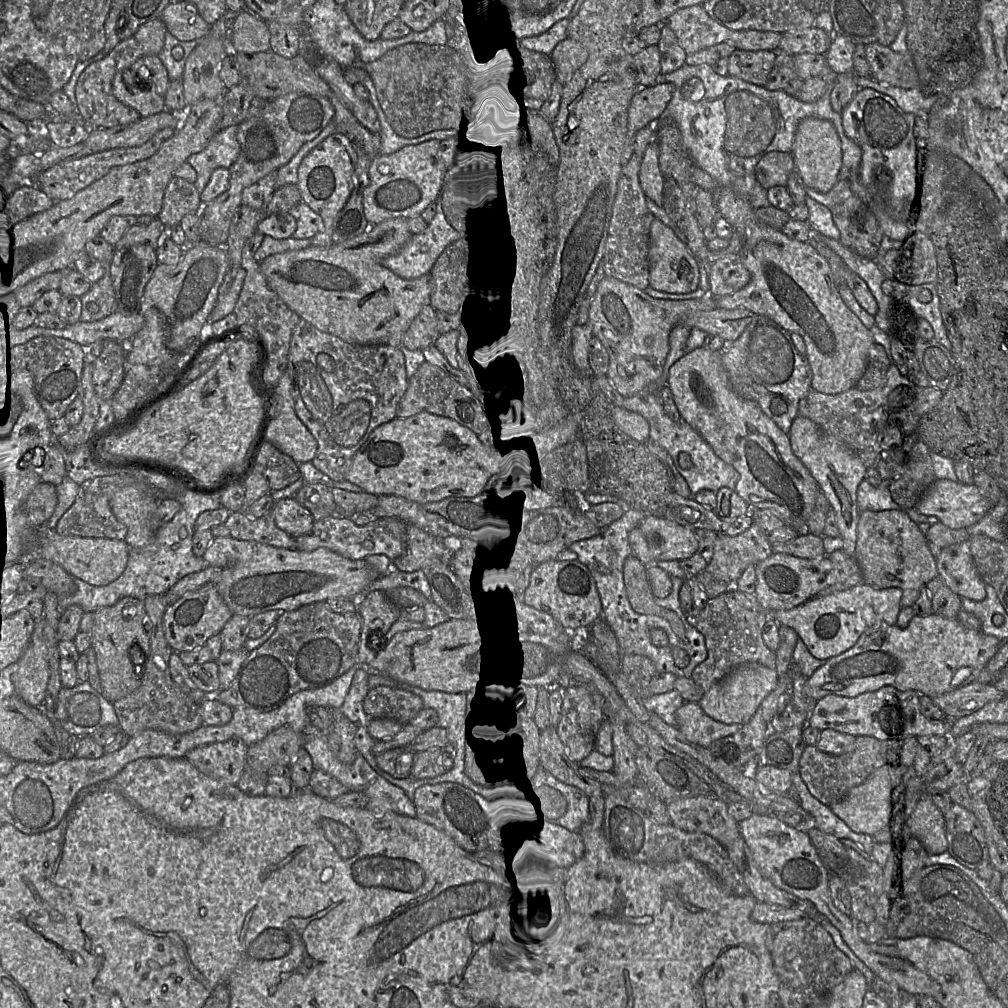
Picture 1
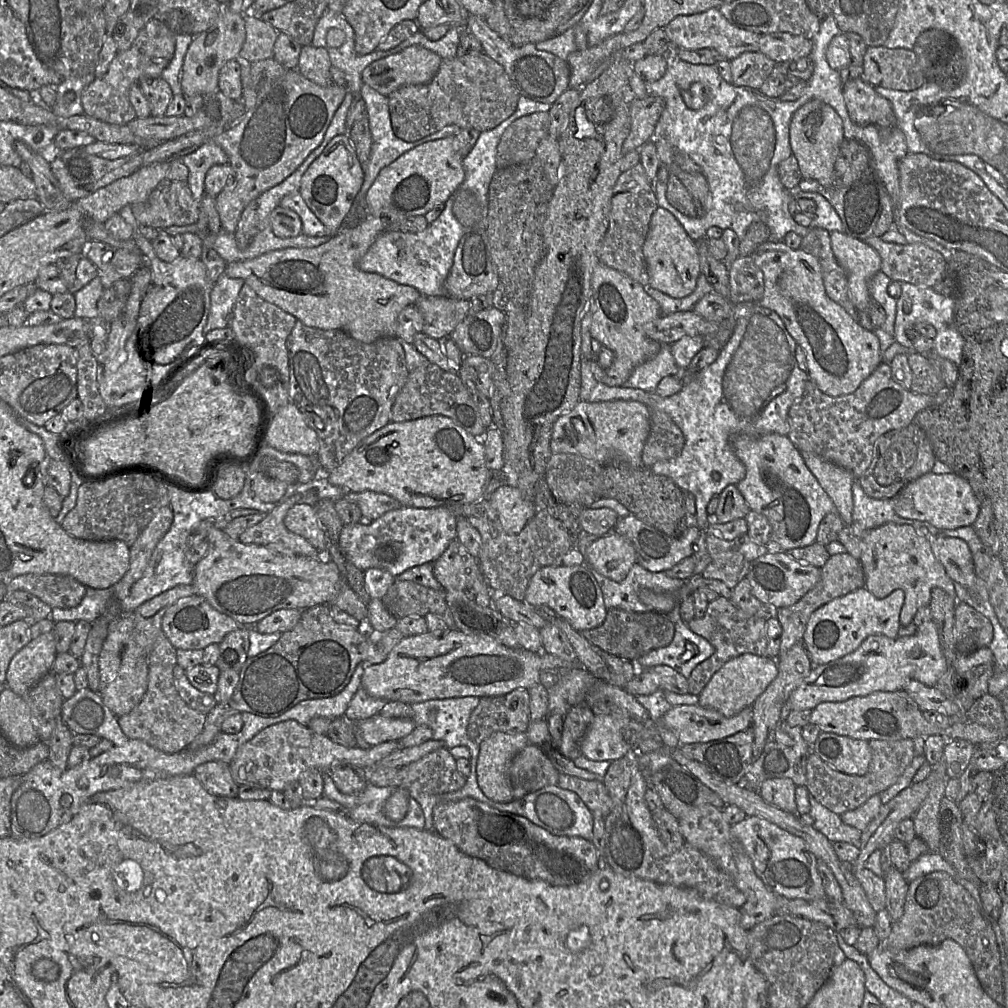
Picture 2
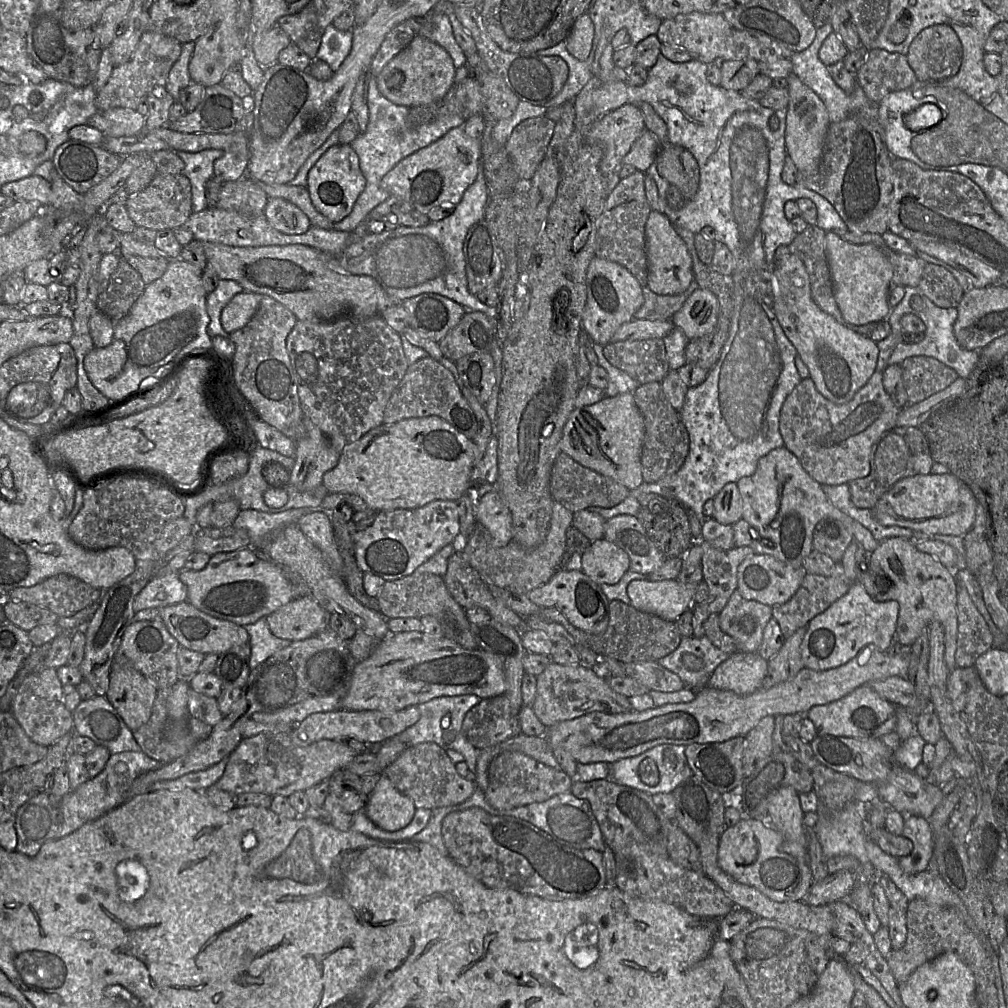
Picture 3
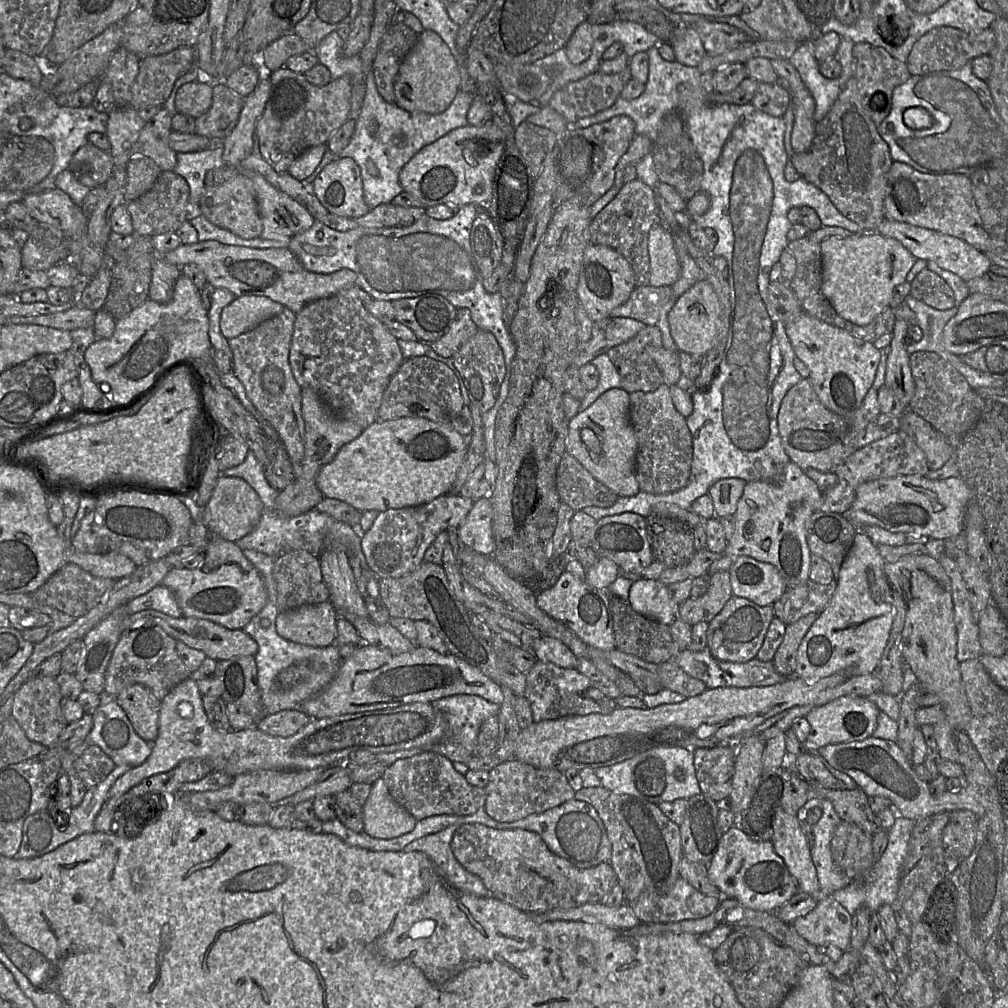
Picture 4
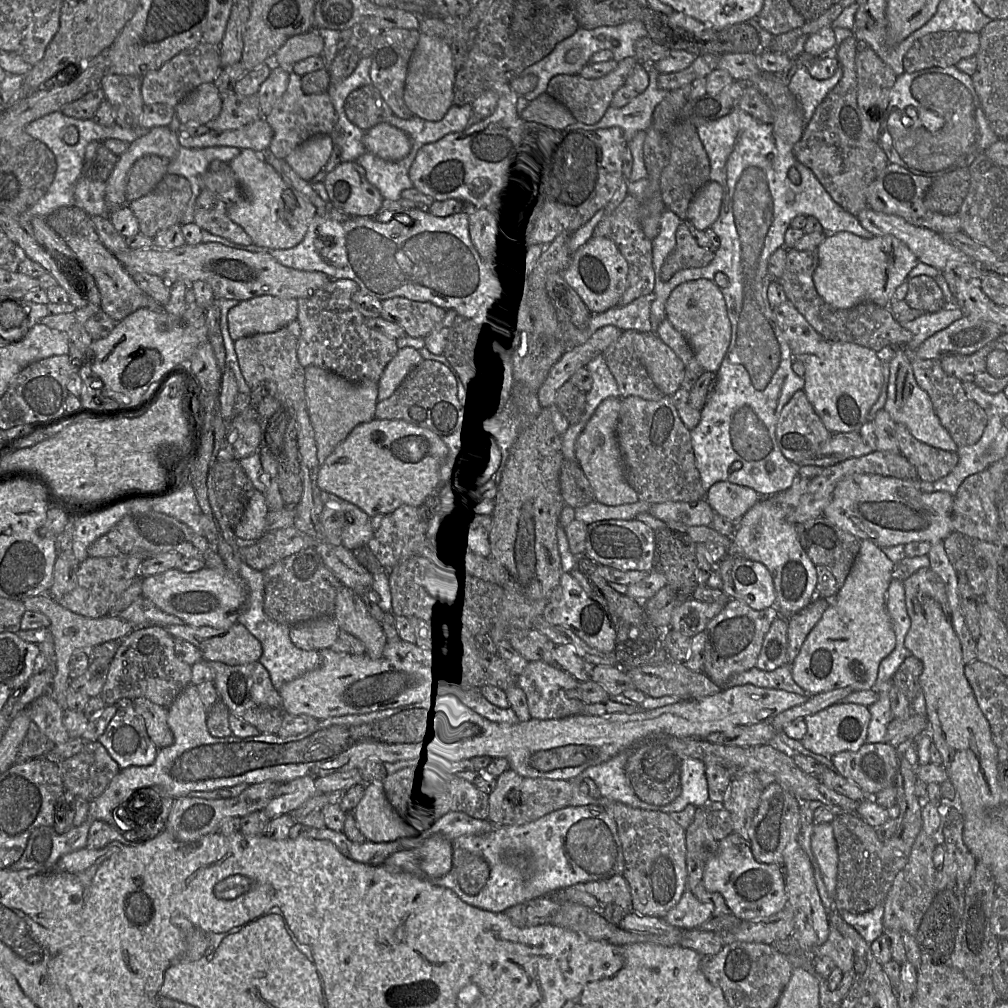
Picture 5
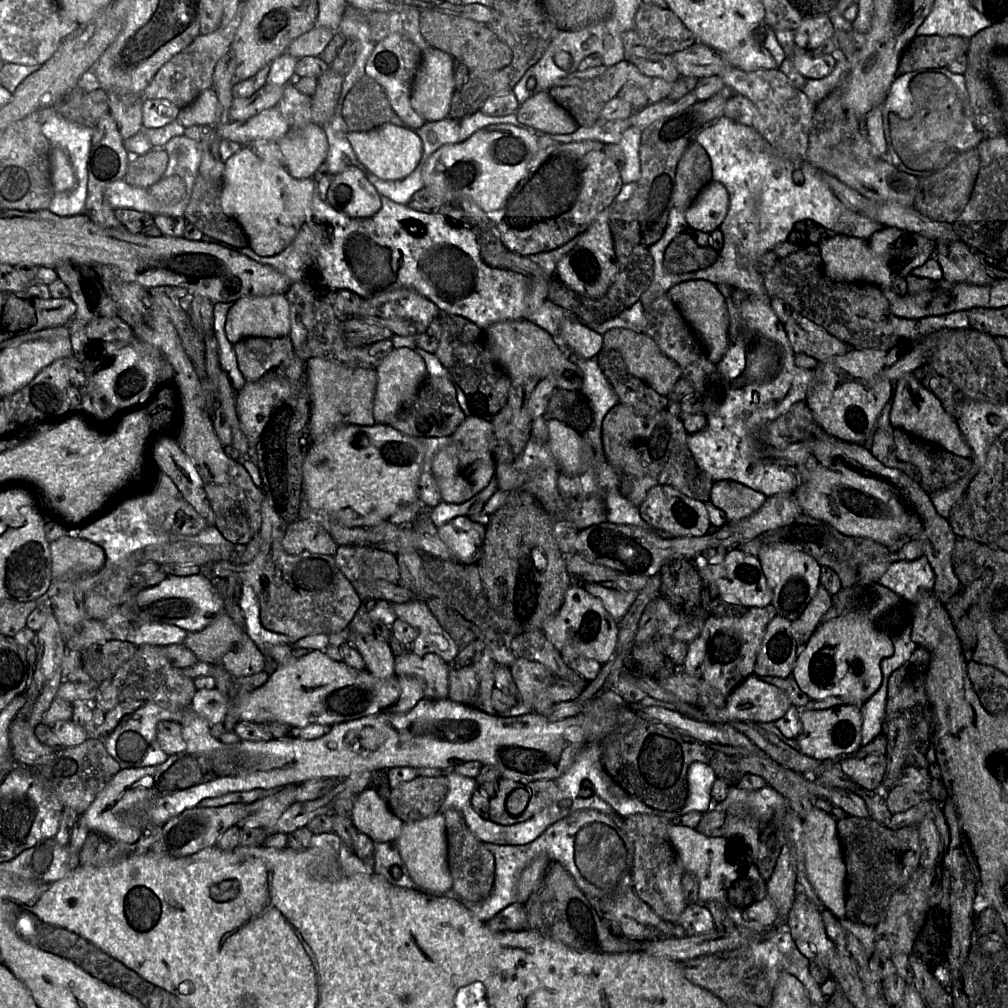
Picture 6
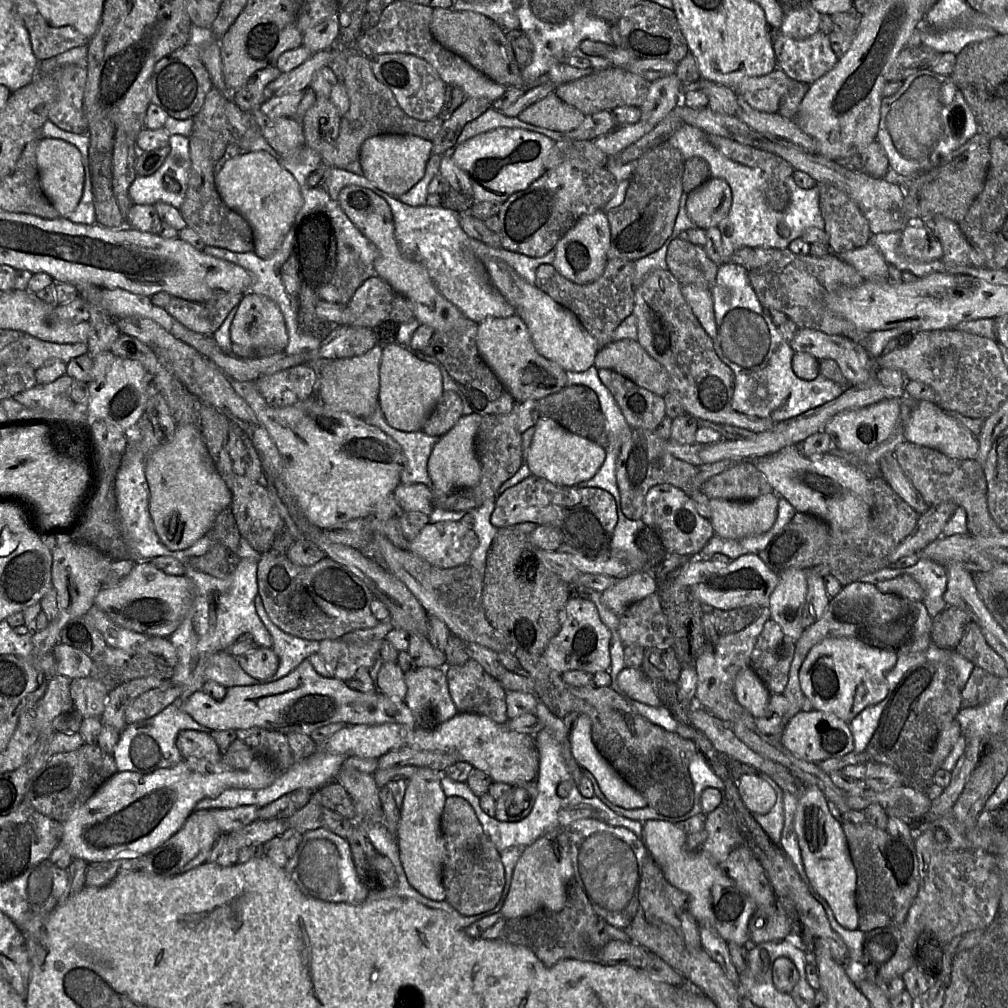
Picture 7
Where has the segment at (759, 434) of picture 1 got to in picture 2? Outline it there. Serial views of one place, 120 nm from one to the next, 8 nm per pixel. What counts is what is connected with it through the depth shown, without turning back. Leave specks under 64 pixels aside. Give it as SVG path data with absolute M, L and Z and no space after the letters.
M778 433L762 436L735 434L731 437L730 443L736 456L746 468L744 478L736 484L737 489L746 500L749 508L763 514L772 527L771 540L767 544L770 550L787 552L790 549L805 547L816 542L821 520L825 515L837 512L837 509L789 437Z

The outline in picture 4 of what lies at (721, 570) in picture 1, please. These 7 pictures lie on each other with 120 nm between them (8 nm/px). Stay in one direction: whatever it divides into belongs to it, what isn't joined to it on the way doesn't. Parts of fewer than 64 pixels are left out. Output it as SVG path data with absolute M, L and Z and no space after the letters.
M720 571L710 576L710 588L699 598L688 598L678 609L678 618L691 626L699 622L710 622L724 608L729 599L733 596L729 571Z

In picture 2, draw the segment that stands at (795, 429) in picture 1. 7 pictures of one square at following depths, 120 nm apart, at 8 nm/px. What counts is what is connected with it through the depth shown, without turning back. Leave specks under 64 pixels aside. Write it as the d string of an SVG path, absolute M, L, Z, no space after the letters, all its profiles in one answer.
M800 451L806 465L818 480L823 490L834 503L837 513L845 526L853 523L852 484L856 480L853 474L820 456Z

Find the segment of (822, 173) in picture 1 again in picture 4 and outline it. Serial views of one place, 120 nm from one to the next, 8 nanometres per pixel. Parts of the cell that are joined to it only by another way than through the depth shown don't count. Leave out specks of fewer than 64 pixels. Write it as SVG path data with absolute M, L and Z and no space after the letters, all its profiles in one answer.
M774 59L771 64L776 74L789 82L794 111L791 145L795 153L804 153L810 149L815 136L814 98L789 60Z

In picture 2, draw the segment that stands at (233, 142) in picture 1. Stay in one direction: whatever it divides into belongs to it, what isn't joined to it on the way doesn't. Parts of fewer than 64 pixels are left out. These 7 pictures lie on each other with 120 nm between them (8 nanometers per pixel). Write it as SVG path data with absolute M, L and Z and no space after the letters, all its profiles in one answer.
M207 140L193 152L180 157L180 160L189 170L187 182L195 202L200 204L205 195L204 181L206 173L213 165L227 164L228 156L221 147Z

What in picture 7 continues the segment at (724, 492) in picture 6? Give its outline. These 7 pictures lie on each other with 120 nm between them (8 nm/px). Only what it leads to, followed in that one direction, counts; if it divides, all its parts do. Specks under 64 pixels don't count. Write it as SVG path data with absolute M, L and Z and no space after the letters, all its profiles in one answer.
M776 493L747 501L710 499L710 522L714 534L732 540L763 534L773 527L778 504Z

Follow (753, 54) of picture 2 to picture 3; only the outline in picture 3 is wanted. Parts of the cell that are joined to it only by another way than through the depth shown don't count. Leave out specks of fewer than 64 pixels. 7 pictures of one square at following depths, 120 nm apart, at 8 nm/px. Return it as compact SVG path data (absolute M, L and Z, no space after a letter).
M746 58L727 60L720 63L720 86L726 90L741 92L760 74L759 62Z

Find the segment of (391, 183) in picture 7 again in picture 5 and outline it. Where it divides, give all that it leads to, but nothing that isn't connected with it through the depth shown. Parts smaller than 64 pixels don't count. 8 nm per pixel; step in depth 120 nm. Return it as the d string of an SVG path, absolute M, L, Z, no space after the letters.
M388 123L364 131L362 143L366 151L387 161L401 160L411 150L407 134Z

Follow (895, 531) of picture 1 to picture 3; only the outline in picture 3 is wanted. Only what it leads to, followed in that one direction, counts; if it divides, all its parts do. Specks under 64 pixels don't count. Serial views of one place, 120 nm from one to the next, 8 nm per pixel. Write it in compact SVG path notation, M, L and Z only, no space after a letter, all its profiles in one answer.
M891 537L879 542L877 548L870 553L870 560L872 570L877 575L886 575L890 581L888 589L876 596L877 600L896 600L899 603L896 640L903 645L912 646L931 621L940 621L944 627L945 662L949 670L953 670L957 666L955 653L958 634L957 580L953 571L932 555L919 551L911 539L902 537Z

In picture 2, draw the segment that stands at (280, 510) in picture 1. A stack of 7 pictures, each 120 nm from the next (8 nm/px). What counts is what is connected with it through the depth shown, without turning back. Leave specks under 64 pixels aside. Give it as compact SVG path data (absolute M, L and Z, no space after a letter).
M303 503L295 504L288 510L284 524L289 531L305 538L321 554L327 552L327 536L319 525L313 506Z

